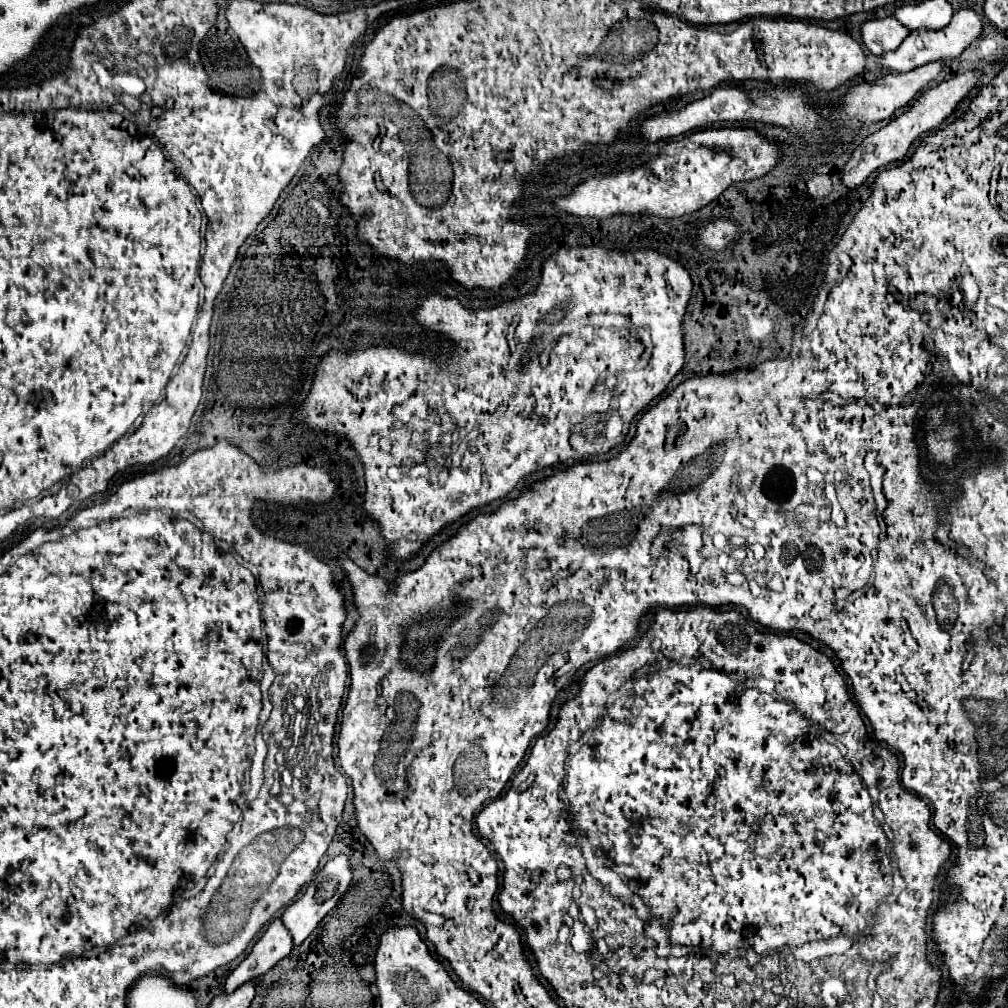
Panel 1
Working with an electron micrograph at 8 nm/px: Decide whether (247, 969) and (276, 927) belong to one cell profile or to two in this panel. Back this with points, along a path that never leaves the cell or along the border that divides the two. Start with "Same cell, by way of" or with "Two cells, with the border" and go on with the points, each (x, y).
Same cell, by way of (260, 949)

